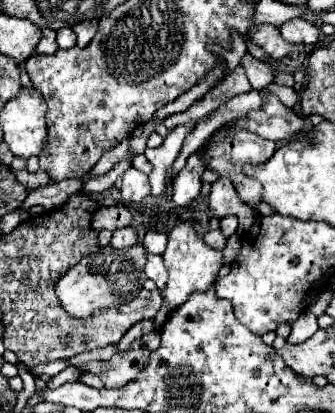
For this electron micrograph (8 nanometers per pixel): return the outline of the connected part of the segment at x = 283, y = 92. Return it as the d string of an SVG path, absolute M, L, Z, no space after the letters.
M270 83L268 85L268 91L270 93L274 93L284 105L288 105L288 107L294 107L296 103L298 103L298 93L292 89L292 87L280 87L280 85L276 85L276 83Z

